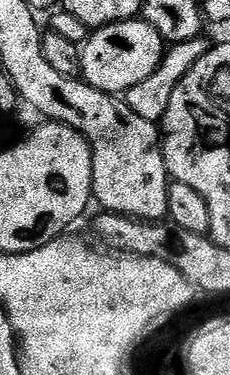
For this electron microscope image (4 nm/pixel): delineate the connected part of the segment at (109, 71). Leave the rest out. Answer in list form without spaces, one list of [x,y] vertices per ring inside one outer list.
[[[143,19],[117,21],[113,25],[105,25],[102,29],[94,29],[79,49],[83,65],[83,80],[85,84],[104,93],[128,94],[130,89],[136,89],[137,86],[146,84],[156,74],[157,70],[162,68],[161,56],[164,55],[165,49],[167,49],[166,41]]]

